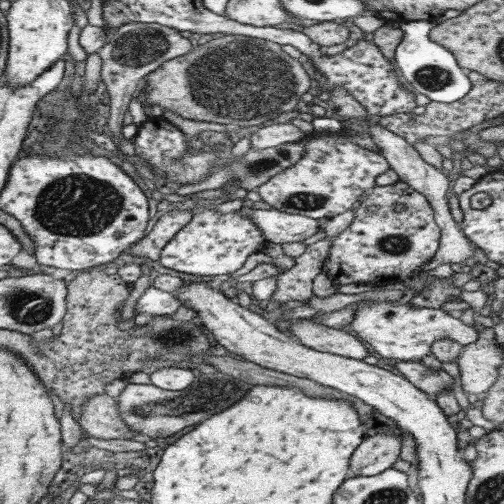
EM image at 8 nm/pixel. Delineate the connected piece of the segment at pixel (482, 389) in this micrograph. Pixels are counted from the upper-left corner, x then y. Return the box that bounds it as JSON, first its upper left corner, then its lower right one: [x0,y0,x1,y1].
[457,328,502,395]

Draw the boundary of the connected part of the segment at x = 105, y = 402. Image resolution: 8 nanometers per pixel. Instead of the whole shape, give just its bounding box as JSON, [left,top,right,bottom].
[77,394,140,440]

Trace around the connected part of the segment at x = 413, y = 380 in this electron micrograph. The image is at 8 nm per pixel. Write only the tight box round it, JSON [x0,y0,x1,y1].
[395,361,453,396]

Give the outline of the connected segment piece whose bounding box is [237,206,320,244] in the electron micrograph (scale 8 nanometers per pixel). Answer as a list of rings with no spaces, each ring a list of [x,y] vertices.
[[[242,206],[237,213],[251,217],[265,240],[275,244],[300,242],[320,229],[320,222],[301,215],[287,214],[275,209],[263,210]]]

